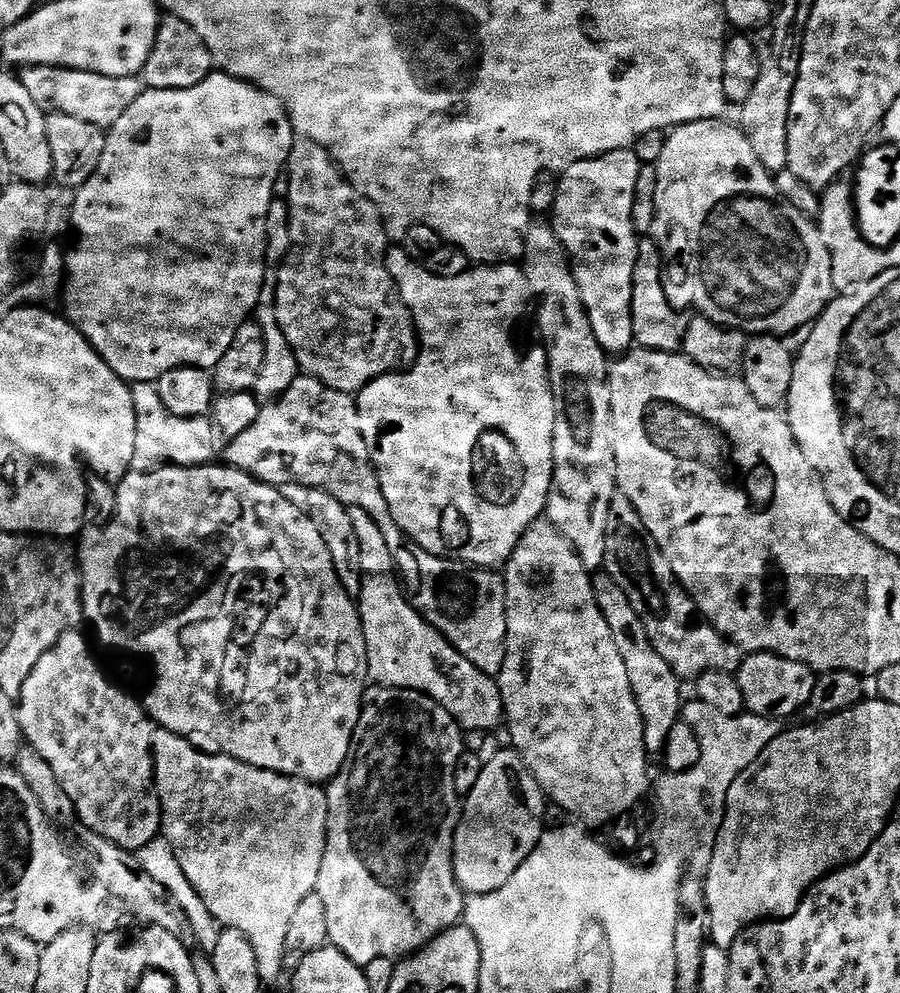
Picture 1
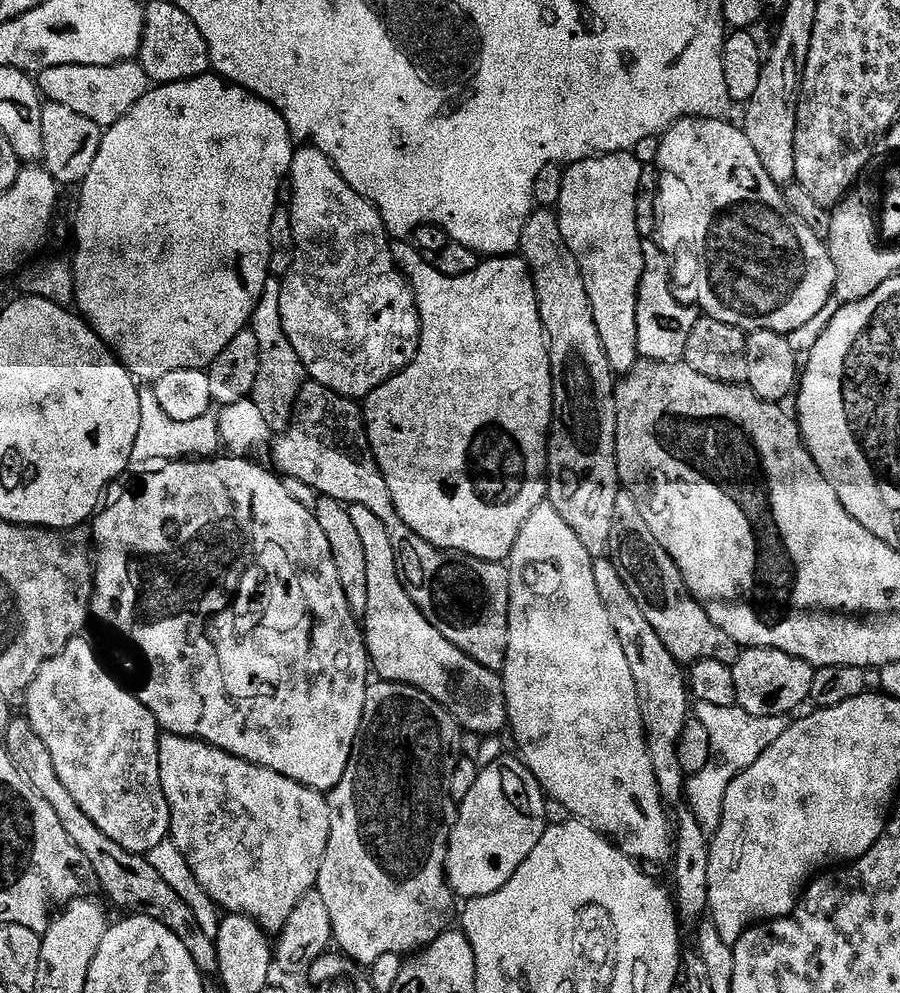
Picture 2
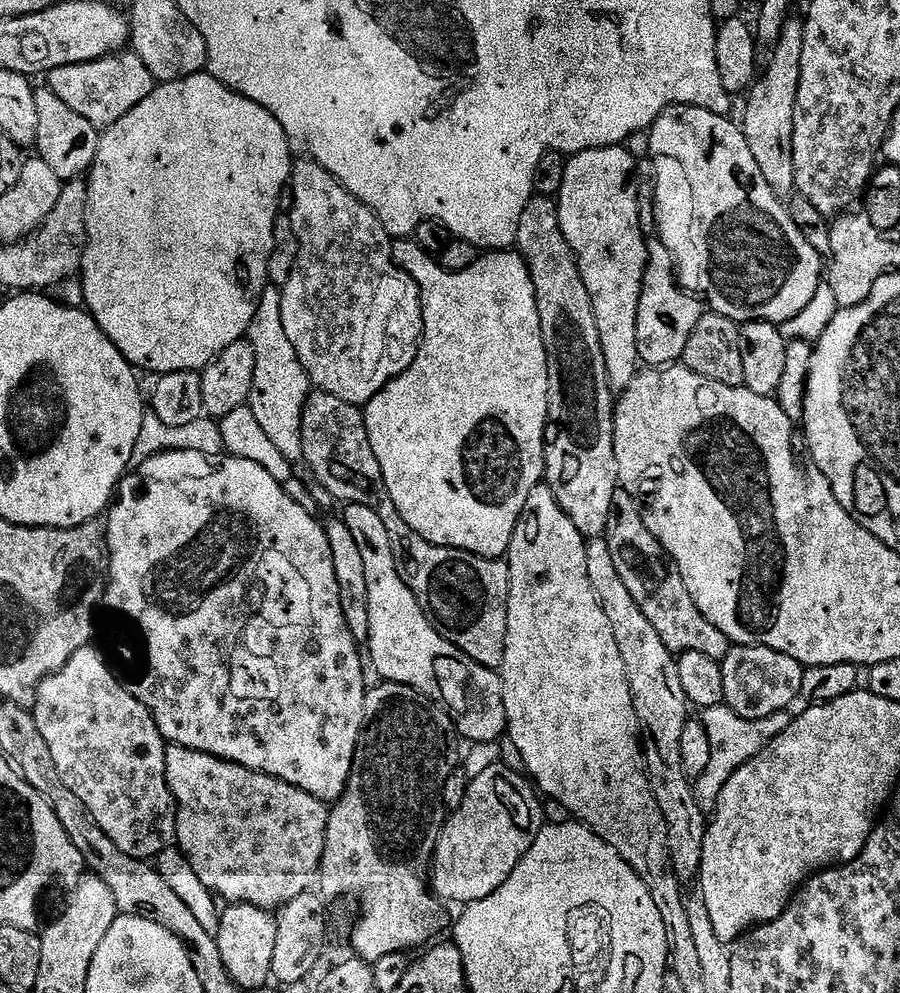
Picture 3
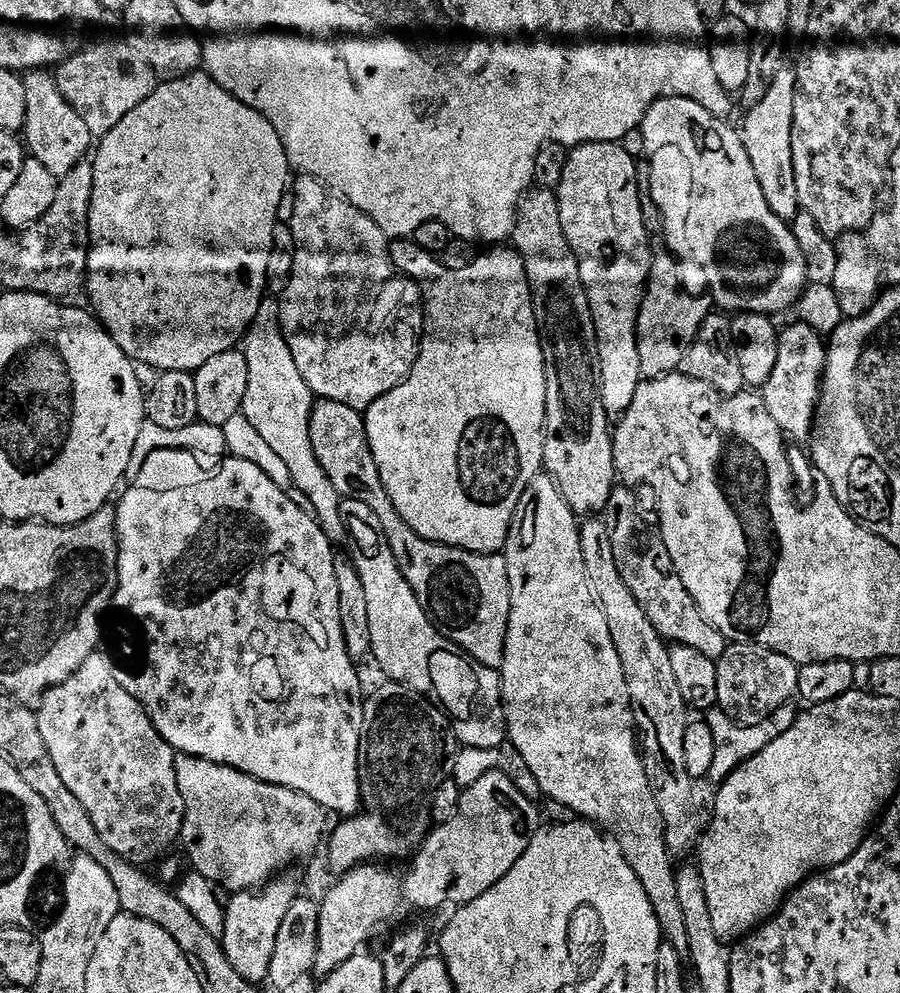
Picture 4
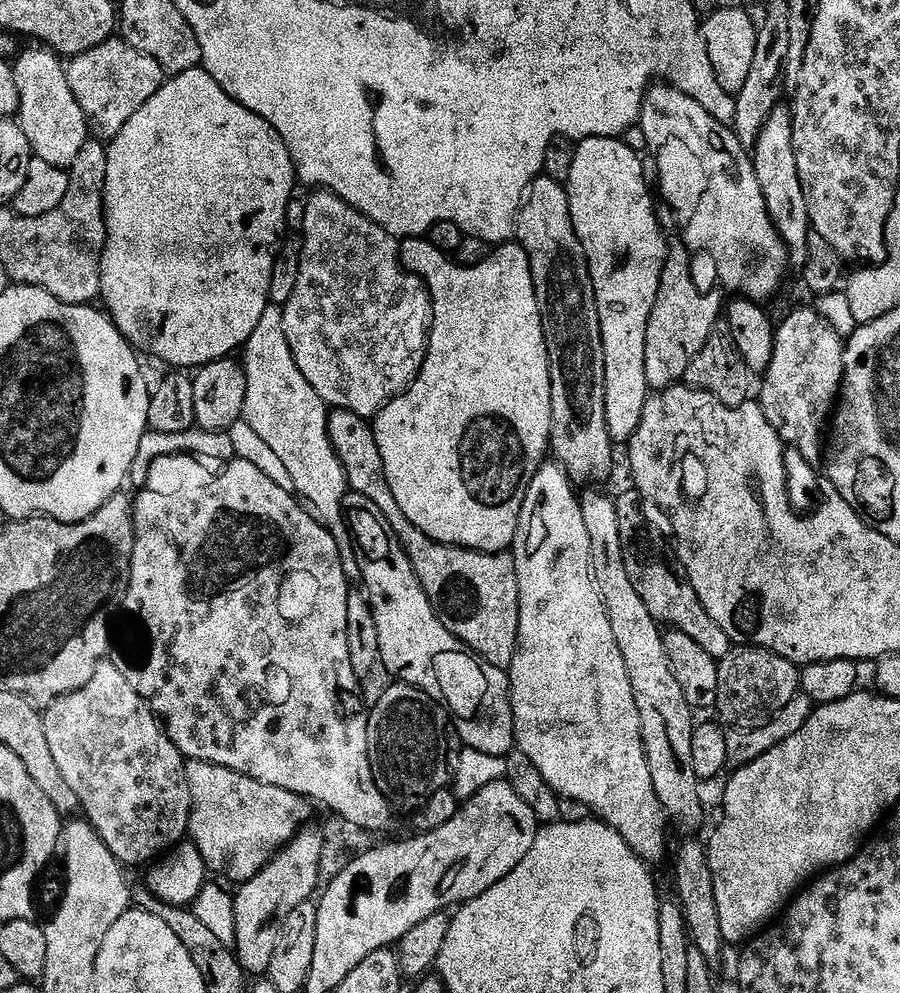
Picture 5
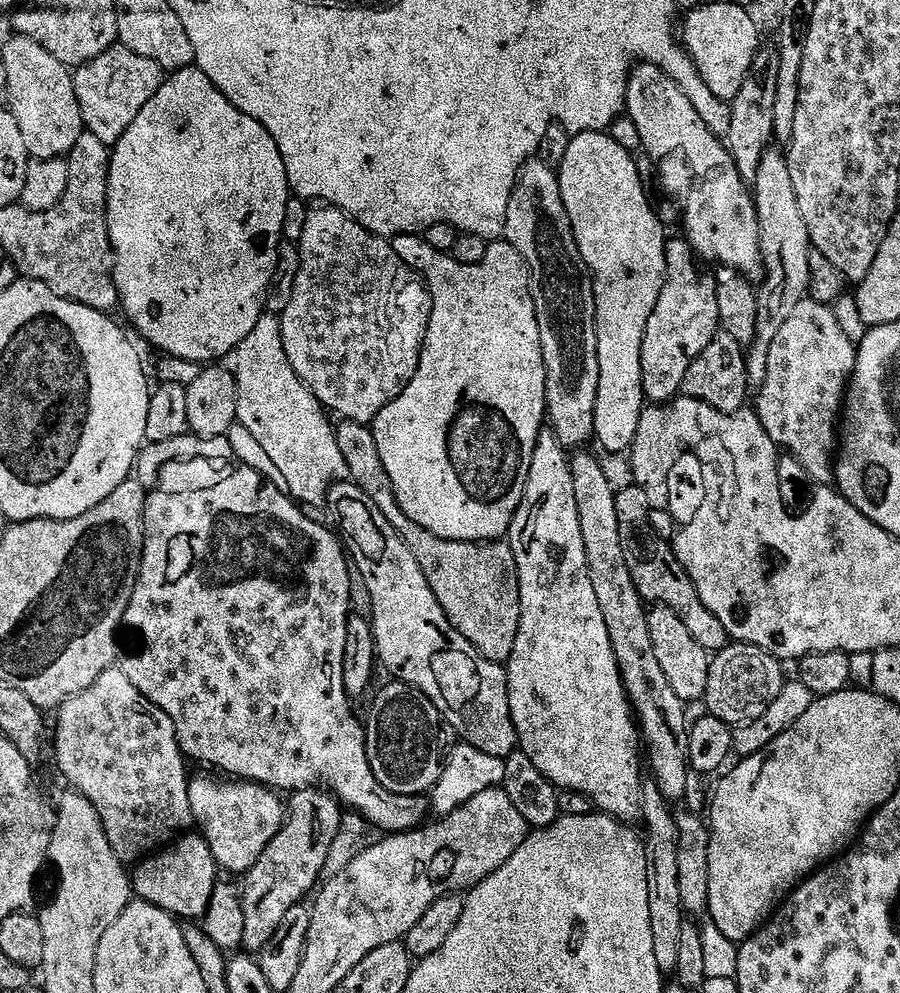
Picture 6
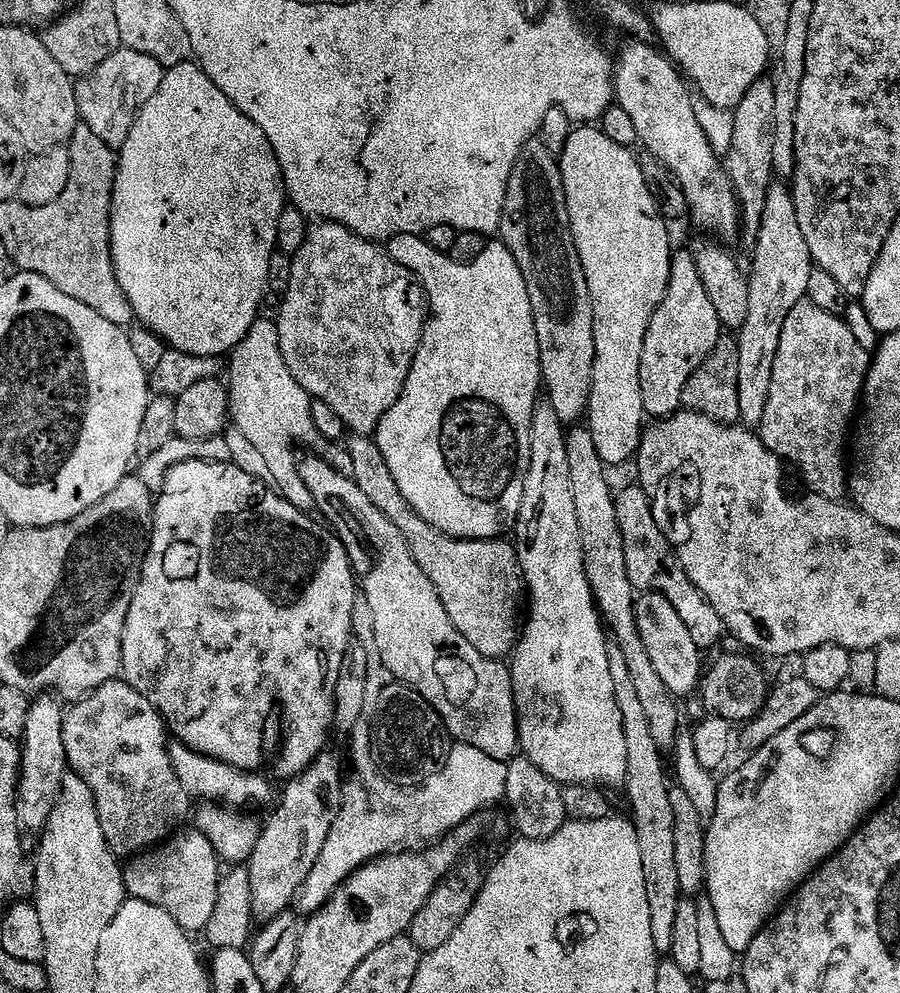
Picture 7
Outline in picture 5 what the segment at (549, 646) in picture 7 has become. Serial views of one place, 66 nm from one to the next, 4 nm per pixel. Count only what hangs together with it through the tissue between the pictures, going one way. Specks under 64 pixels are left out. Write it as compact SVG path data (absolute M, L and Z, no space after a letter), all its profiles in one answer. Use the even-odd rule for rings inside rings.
M555 462L541 464L526 490L518 530L510 549L516 567L518 594L520 595L518 642L510 665L510 703L512 705L512 717L514 718L516 748L526 754L531 762L534 762L534 766L542 774L542 778L551 786L558 797L574 799L575 802L580 802L586 806L593 817L603 820L611 828L618 830L618 834L622 834L622 838L626 838L630 850L634 850L634 854L638 854L645 864L656 866L656 863L664 856L664 824L666 828L666 817L664 811L660 808L658 794L654 794L654 782L650 778L650 766L644 753L642 722L638 714L638 702L634 702L634 690L630 686L630 674L626 674L626 662L622 659L622 650L618 650L618 641L614 638L614 630L610 627L610 618L606 614L606 606L602 602L596 579L592 573L590 534L586 534L586 521L582 519L580 496L575 490L577 491L573 481L568 479L568 472L561 464Z

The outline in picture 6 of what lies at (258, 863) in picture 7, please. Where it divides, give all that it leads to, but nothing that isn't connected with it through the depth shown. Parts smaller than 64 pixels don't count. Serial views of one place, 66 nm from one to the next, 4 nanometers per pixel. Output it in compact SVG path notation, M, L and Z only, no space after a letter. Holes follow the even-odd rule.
M323 787L301 788L291 796L292 801L289 799L286 804L283 826L274 834L270 846L262 850L262 858L258 858L243 877L240 897L244 915L242 944L252 954L260 953L267 946L278 926L282 926L282 918L286 918L294 906L304 904L307 896L309 899L313 895L325 875L330 846L334 846L334 838L338 838L344 822L345 813L340 801Z

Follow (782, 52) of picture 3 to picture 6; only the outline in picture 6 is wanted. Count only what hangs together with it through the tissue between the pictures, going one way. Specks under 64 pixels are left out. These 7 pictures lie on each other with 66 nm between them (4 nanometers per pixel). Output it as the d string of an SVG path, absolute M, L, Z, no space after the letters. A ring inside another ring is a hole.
M770 146L762 154L761 164L754 177L754 199L758 214L760 249L764 259L762 279L758 284L758 318L756 339L747 349L748 383L759 386L766 378L766 362L770 362L770 342L782 330L782 322L790 318L794 306L808 296L810 286L810 254L813 252L812 239L806 230L806 218L798 208L798 194L794 192L794 178L790 178L787 155L776 146Z

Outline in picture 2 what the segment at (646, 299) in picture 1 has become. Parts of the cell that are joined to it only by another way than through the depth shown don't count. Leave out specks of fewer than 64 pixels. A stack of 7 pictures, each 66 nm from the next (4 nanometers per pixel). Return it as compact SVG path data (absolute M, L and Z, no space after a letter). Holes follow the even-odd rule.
M655 239L644 240L642 246L644 269L638 286L638 350L644 360L679 361L686 350L686 338L698 318L695 307L688 307L672 293L669 259Z

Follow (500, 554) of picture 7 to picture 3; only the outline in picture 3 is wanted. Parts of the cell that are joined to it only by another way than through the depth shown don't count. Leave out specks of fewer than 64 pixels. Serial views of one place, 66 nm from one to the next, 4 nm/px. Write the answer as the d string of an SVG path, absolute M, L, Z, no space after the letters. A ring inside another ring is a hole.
M313 391L305 402L301 422L301 450L303 463L308 463L309 470L316 475L315 483L327 490L333 501L370 506L370 510L374 510L374 514L382 518L386 534L390 534L390 546L394 550L398 574L402 574L402 582L406 582L414 598L418 598L418 606L422 606L434 630L438 630L438 634L442 634L451 644L458 646L458 650L474 658L474 662L500 670L503 666L503 654L506 652L507 598L511 580L507 563L503 559L487 560L484 556L475 556L473 552L431 544L426 542L426 538L414 534L410 526L406 526L402 514L398 514L398 506L394 506L386 490L382 466L378 466L378 458L374 458L374 450L370 446L364 413L357 405L342 402L342 398L334 398L334 394L329 392Z

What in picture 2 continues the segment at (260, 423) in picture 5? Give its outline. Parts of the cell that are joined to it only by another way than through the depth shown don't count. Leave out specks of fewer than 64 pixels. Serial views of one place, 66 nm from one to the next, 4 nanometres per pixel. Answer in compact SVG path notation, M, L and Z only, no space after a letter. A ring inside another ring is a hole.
M270 276L263 287L262 298L252 315L250 330L255 334L259 346L258 376L250 397L260 409L263 417L274 432L282 432L288 427L295 408L297 394L306 382L307 372L304 363L298 358L286 332L282 328L281 286L283 281Z

